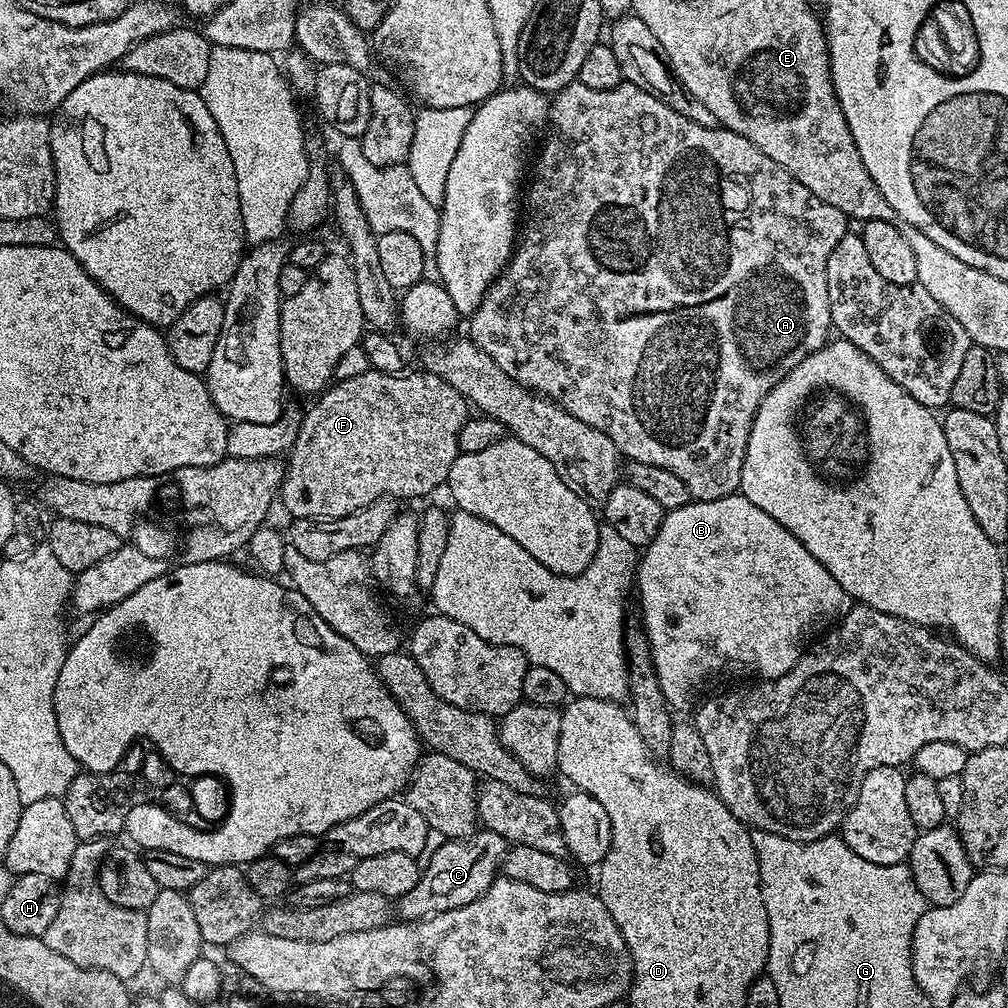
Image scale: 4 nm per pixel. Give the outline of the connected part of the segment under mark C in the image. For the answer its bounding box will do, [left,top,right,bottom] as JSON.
[394,830,509,922]

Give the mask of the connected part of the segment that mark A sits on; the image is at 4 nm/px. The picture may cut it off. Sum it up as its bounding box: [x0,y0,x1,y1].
[470,82,849,501]

